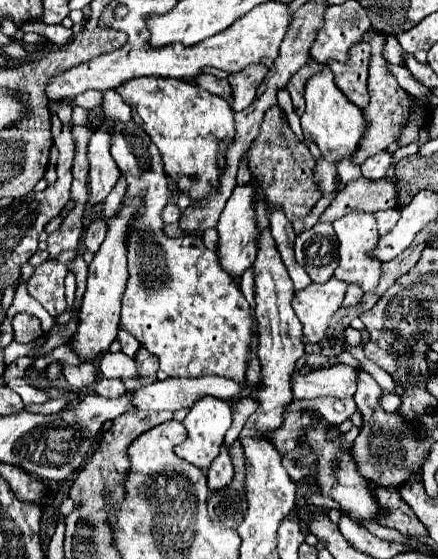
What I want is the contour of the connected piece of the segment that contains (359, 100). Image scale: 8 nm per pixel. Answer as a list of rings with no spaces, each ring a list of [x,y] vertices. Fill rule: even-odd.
[[[364,41],[350,49],[350,59],[346,63],[330,61],[328,67],[334,73],[334,83],[338,89],[360,109],[370,103],[368,95],[368,57],[370,45]]]

